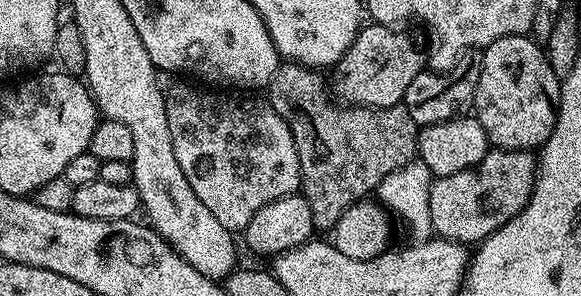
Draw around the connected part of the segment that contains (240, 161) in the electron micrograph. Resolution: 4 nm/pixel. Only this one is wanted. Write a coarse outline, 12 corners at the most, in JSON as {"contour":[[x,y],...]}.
{"contour":[[166,93],[186,183],[242,231],[300,189],[290,127],[252,95]]}

